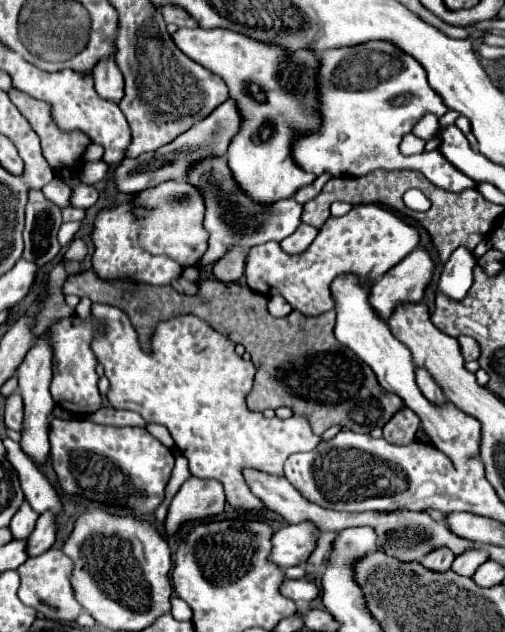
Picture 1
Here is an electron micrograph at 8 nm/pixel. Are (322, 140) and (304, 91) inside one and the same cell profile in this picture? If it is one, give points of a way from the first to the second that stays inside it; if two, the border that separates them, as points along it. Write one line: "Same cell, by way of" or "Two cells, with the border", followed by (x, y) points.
Two cells, with the border (294, 143), (299, 137), (321, 130), (322, 115), (319, 109), (320, 102), (318, 102), (320, 97), (318, 72), (320, 69)

